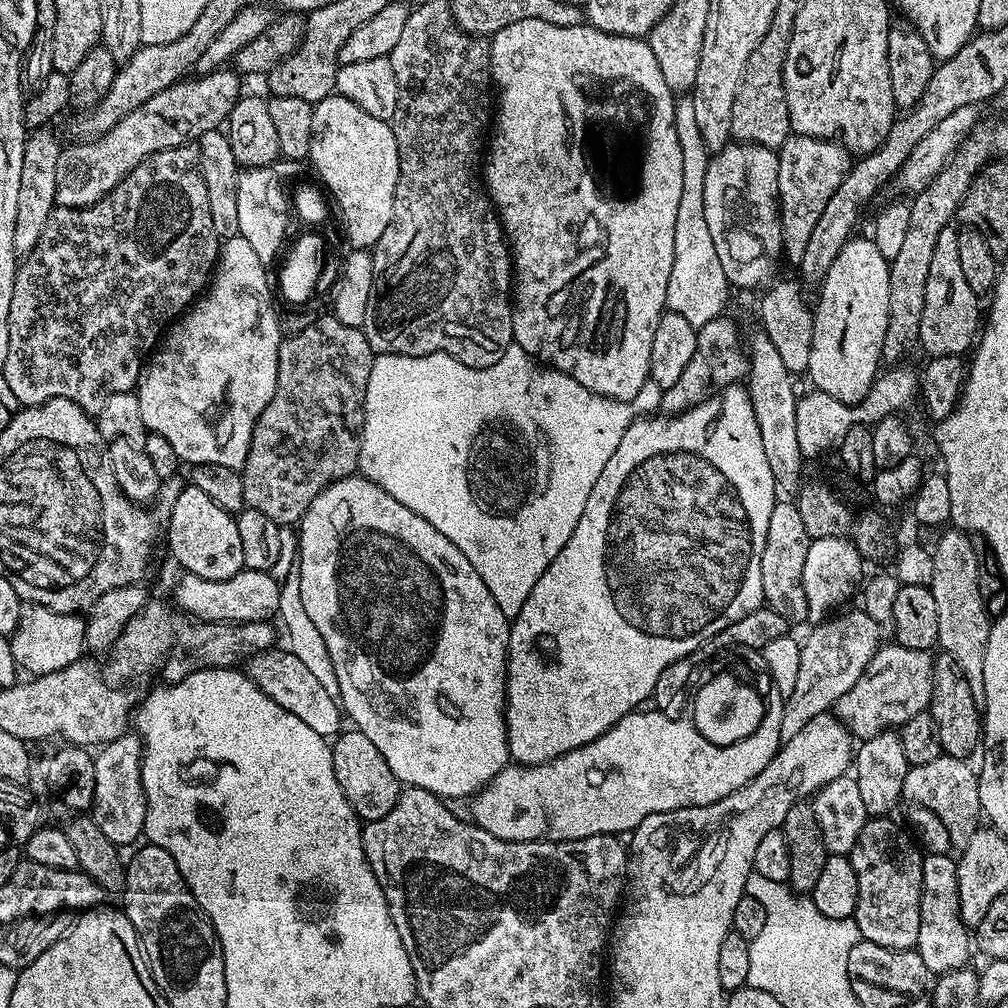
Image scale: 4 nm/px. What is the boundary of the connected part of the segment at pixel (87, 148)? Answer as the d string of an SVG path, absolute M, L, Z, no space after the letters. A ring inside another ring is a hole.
M217 70L192 79L185 78L179 84L162 90L162 94L154 94L150 102L142 102L138 110L126 114L126 118L122 118L122 122L110 131L80 142L84 144L61 147L56 183L57 205L62 208L90 206L114 190L114 186L118 186L118 182L122 182L122 178L126 178L126 174L130 174L130 170L134 170L134 166L141 164L147 156L199 141L206 130L220 128L241 98L241 77L232 70Z

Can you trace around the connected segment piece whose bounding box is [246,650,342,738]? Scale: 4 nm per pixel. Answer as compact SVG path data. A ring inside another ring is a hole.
M289 650L276 651L258 652L251 657L246 664L248 677L259 686L262 694L266 694L266 698L274 698L274 702L278 702L282 710L290 710L294 718L302 718L302 722L306 722L310 730L315 730L326 738L335 737L342 728L341 705L330 698L329 692L317 681L316 675L301 663L301 659L296 658Z

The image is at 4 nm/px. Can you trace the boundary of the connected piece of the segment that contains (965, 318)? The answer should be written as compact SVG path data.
M948 227L938 234L934 258L930 258L930 274L926 277L926 303L922 306L922 322L918 326L919 347L924 347L925 357L964 356L977 343L982 328L981 297L966 283L962 271L962 257L958 254L960 232Z

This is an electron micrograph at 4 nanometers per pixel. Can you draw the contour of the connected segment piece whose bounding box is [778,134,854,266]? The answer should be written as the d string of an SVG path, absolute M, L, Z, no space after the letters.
M790 134L786 142L778 149L778 190L780 191L780 224L784 228L784 251L786 260L792 266L799 265L806 246L810 243L810 234L826 202L830 202L834 190L838 190L842 178L852 169L853 157L847 148L835 139L819 140L817 136L797 136Z

